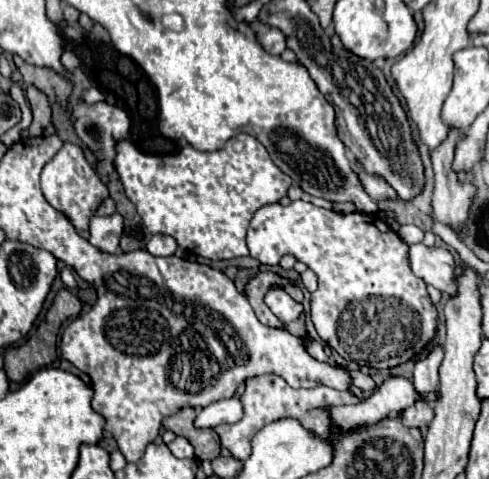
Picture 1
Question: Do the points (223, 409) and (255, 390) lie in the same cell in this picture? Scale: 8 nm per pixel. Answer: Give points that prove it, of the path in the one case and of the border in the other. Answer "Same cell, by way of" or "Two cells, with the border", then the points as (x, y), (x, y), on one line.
Two cells, with the border (214, 429), (216, 426), (219, 426), (220, 424), (235, 424), (236, 422), (239, 422), (242, 419), (243, 408), (239, 398)

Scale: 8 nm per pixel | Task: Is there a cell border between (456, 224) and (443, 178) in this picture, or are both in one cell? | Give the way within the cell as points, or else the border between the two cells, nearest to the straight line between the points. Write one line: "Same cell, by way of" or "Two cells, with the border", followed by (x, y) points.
Same cell, by way of (450, 205)

